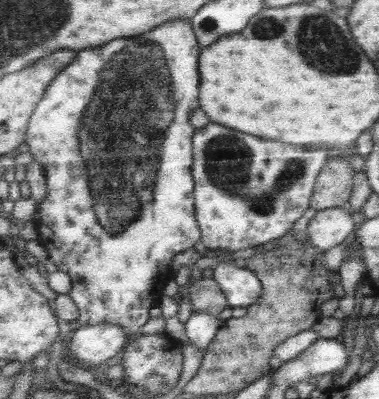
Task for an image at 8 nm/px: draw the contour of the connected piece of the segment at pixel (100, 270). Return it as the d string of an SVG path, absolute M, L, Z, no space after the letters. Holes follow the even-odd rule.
M188 19L169 21L164 23L164 25L160 25L158 29L145 32L142 35L119 38L102 47L82 50L78 54L78 59L51 83L47 94L39 104L39 108L36 109L27 136L27 143L31 147L30 151L34 159L41 162L48 172L48 196L41 204L41 218L36 224L40 236L38 240L48 248L51 260L57 265L57 268L64 273L68 273L72 278L73 287L69 295L81 308L81 317L78 321L84 327L102 323L114 323L125 326L128 329L129 342L142 335L142 327L152 320L152 316L150 316L152 308L159 306L163 296L163 288L168 281L173 280L173 274L170 270L172 259L175 258L176 254L193 248L194 244L202 236L202 230L195 214L195 179L192 174L195 128L188 122L190 115L195 110L198 110L198 104L200 104L198 102L198 88L200 88L201 84L200 78L198 78L198 72L200 72L198 66L200 50L202 48L195 37L195 32L192 31L192 22L188 21ZM96 210L100 210L100 216L102 214L106 216L106 212L108 212L108 216L114 214L116 218L120 218L118 220L118 228L114 228L114 230L126 230L126 232L122 232L120 236L112 234L107 229L107 226L103 225L102 220L96 214Z

